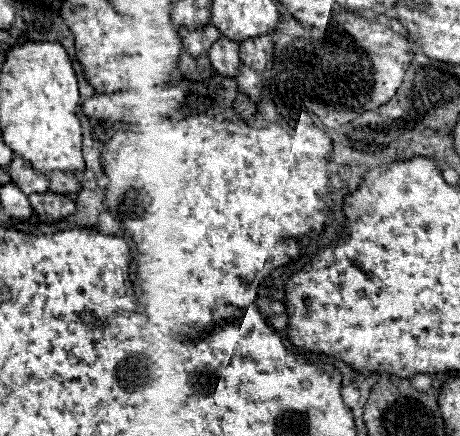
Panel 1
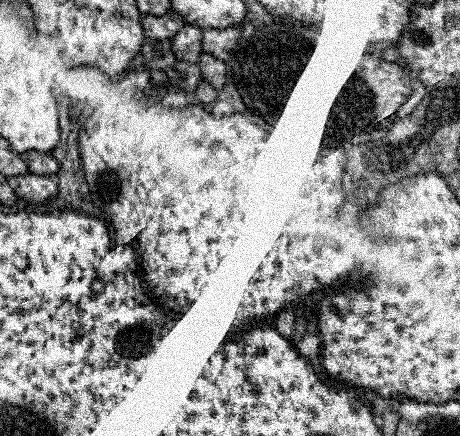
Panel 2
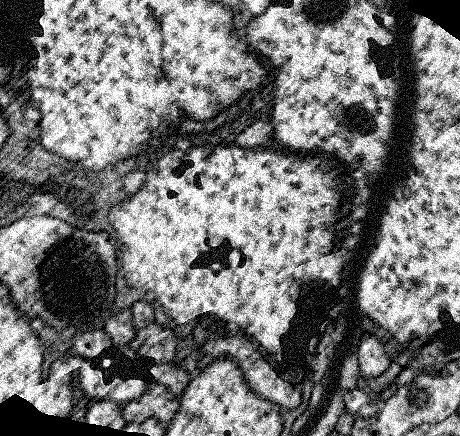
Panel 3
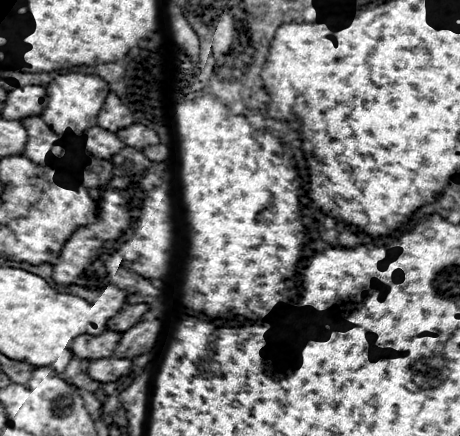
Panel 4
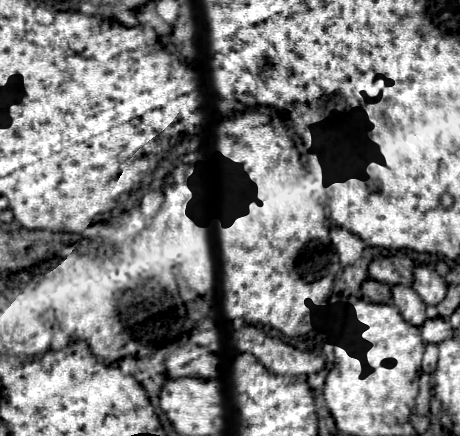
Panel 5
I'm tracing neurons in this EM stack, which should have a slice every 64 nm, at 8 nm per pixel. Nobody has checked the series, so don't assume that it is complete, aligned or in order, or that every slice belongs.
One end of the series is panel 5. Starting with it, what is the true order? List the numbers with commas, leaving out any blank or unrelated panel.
5, 3, 1, 4, 2

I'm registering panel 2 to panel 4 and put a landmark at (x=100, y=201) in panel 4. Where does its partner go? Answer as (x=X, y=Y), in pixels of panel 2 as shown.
(x=134, y=70)

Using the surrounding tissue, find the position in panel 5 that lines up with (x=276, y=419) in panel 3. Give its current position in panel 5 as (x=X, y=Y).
(x=306, y=389)

